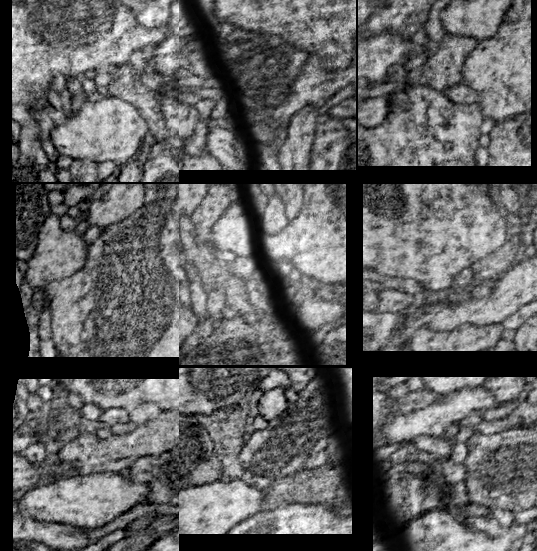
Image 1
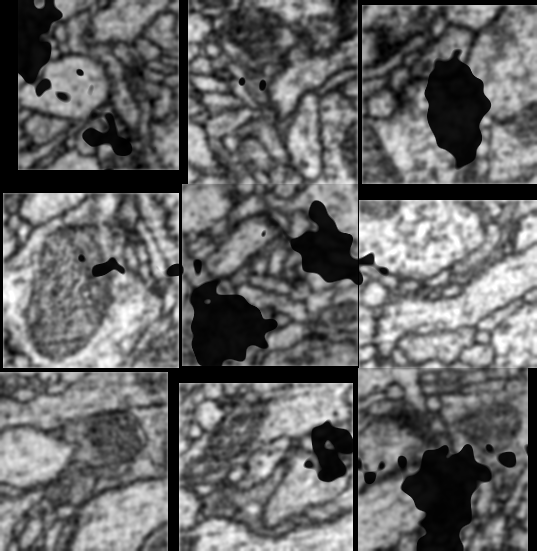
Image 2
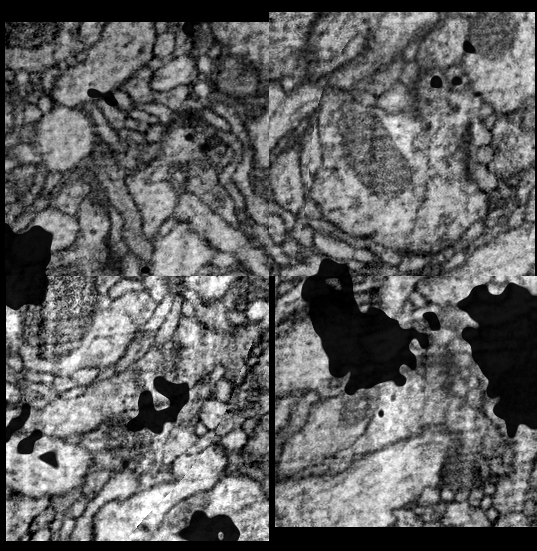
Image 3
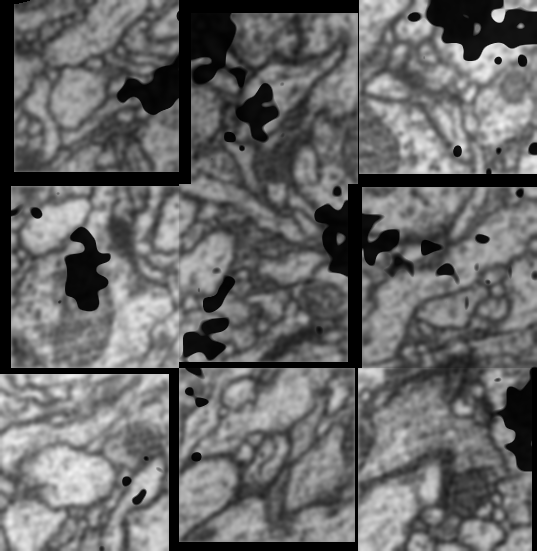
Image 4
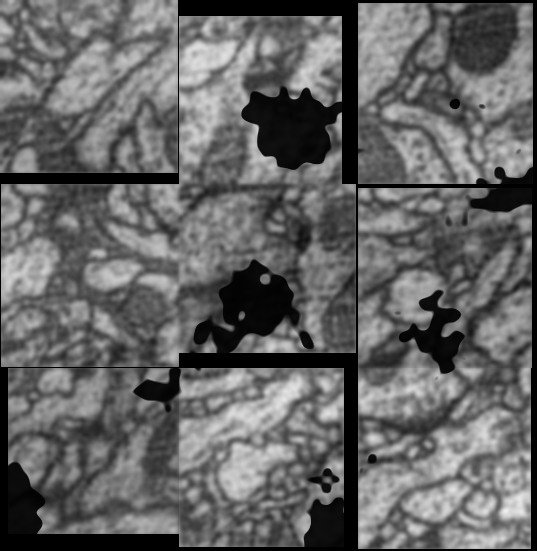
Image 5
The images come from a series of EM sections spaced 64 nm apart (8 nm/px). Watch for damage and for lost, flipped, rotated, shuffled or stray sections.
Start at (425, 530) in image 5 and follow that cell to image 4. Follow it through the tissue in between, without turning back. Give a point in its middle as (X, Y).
(428, 332)

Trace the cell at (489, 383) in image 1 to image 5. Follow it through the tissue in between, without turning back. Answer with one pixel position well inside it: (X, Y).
(483, 505)

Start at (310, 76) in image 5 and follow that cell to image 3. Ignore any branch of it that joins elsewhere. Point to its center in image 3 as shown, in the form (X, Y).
(180, 256)

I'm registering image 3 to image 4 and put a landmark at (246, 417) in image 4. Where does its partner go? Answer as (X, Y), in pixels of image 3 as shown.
(243, 401)

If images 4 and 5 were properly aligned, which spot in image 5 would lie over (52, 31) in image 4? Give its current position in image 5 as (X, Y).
(220, 404)

